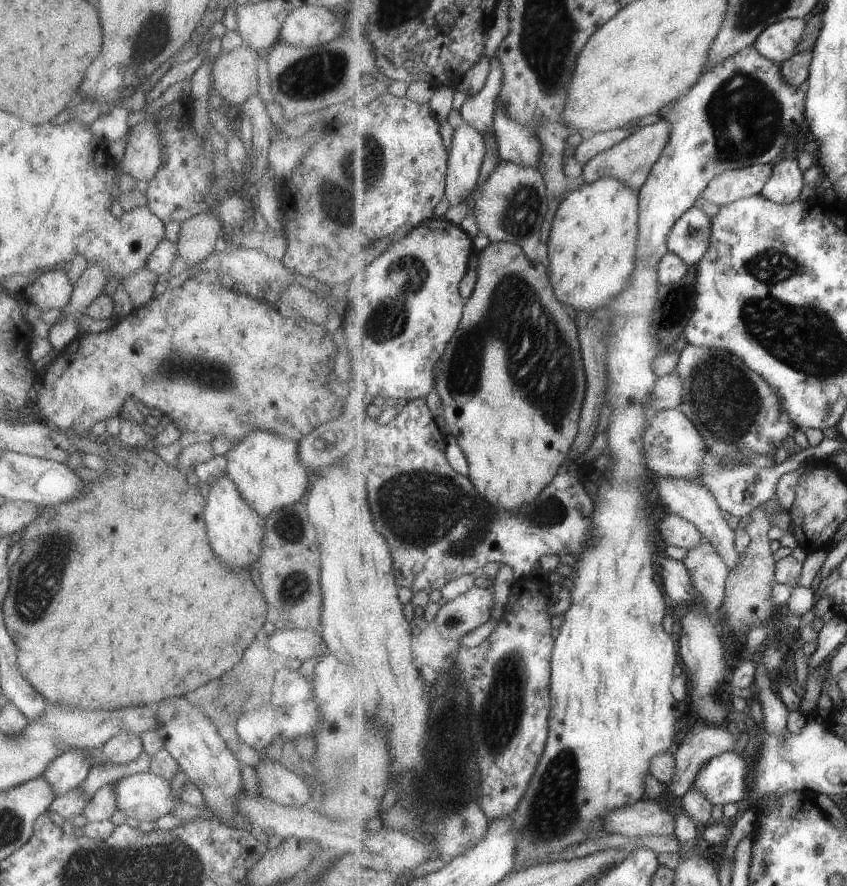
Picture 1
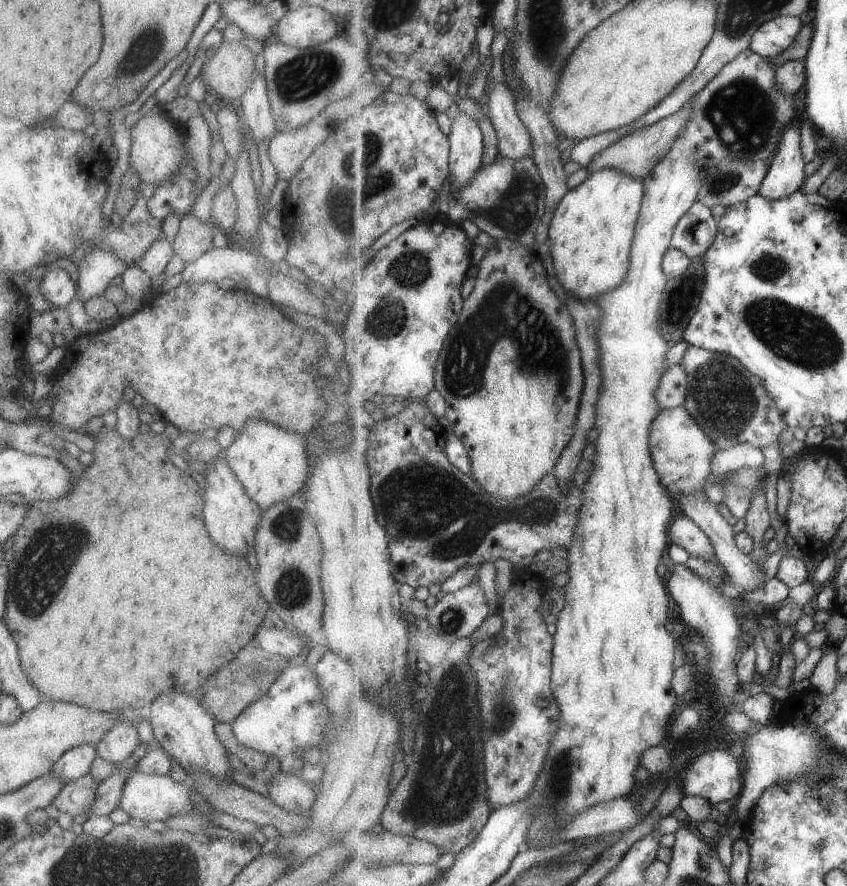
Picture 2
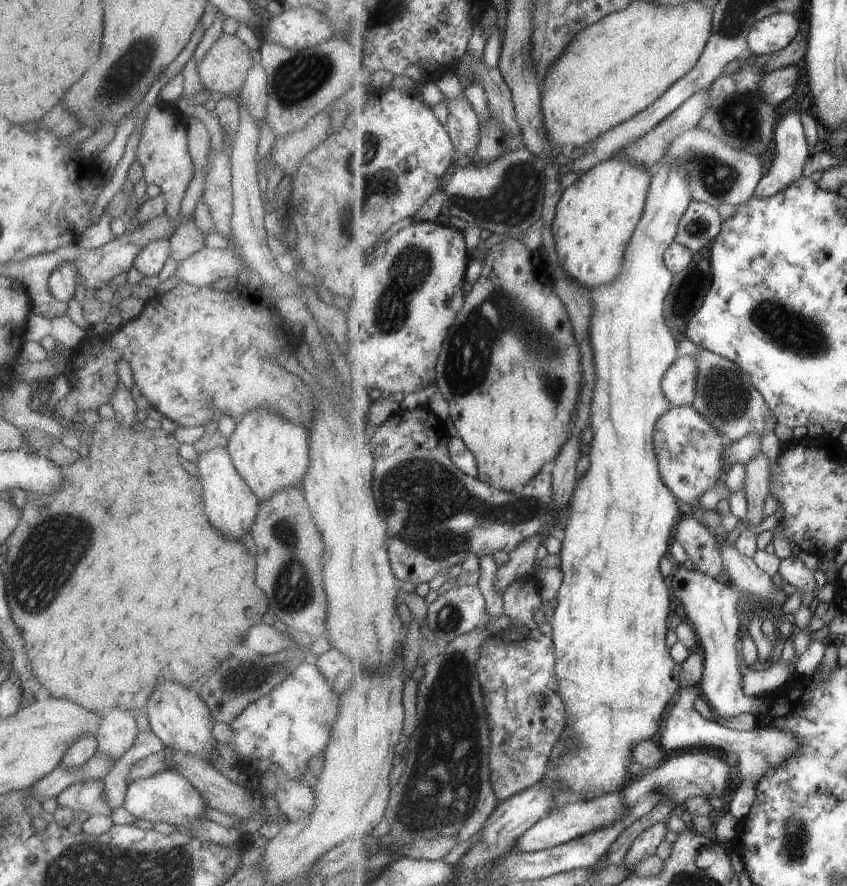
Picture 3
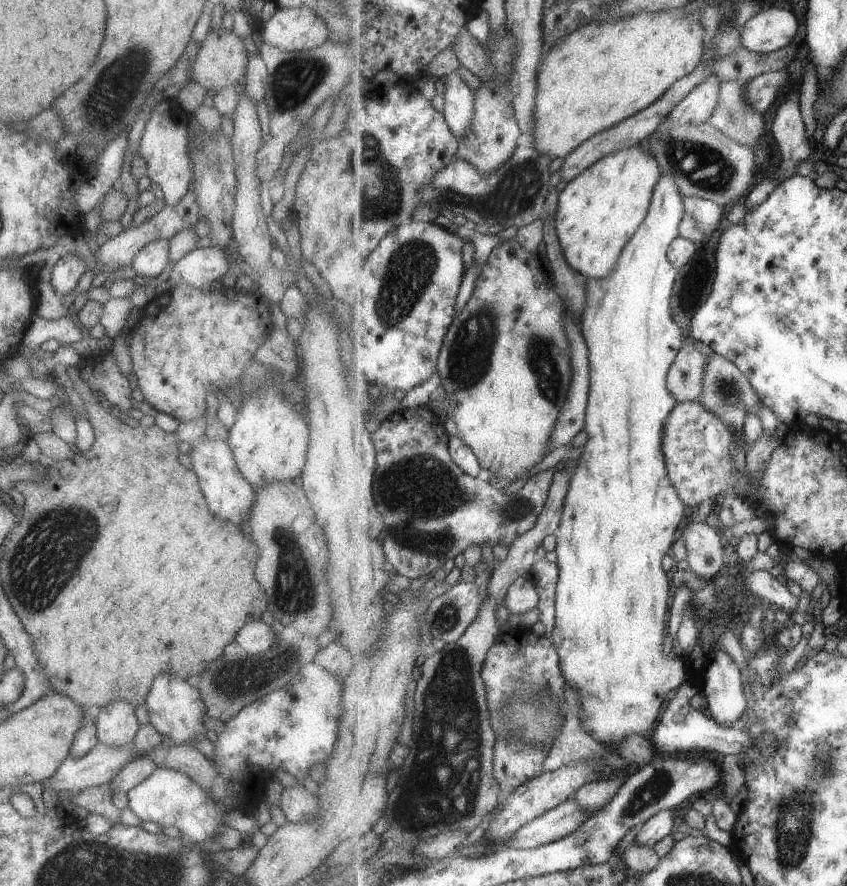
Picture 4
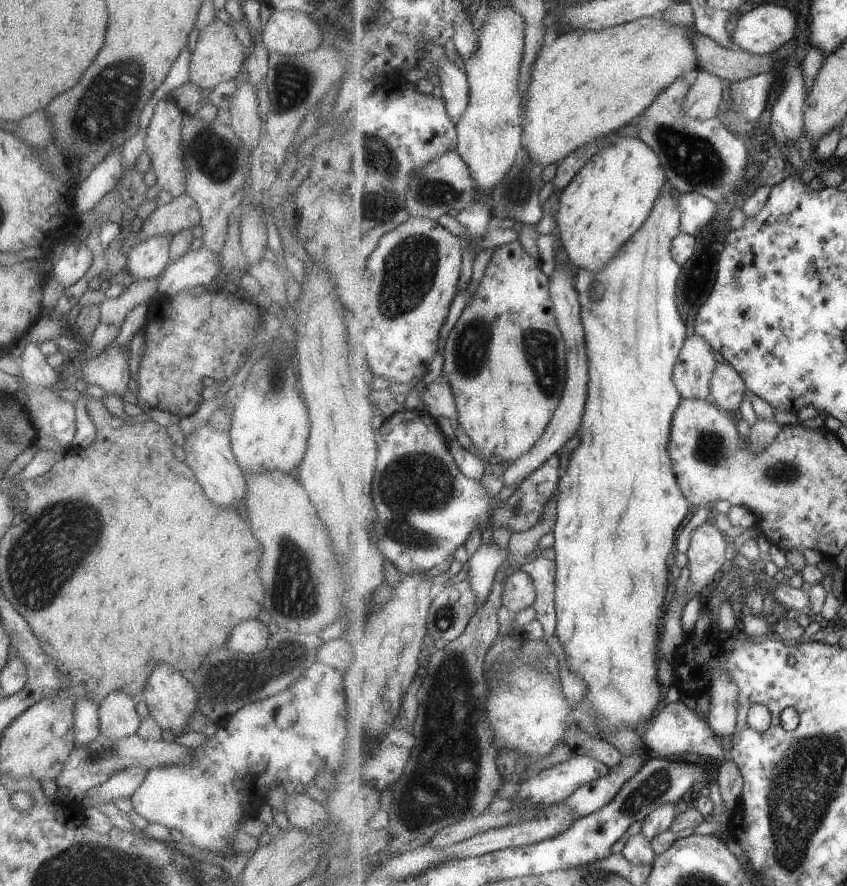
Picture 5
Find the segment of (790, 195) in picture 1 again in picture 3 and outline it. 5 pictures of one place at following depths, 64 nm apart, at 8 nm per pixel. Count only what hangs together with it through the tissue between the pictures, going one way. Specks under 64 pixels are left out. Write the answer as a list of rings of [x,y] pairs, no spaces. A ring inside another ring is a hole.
[[[787,111],[784,116],[779,118],[776,126],[775,149],[776,153],[771,167],[767,170],[766,175],[754,192],[754,195],[758,197],[774,197],[777,193],[783,192],[790,184],[803,177],[803,172],[806,172],[807,160],[813,152],[806,137],[801,115]]]

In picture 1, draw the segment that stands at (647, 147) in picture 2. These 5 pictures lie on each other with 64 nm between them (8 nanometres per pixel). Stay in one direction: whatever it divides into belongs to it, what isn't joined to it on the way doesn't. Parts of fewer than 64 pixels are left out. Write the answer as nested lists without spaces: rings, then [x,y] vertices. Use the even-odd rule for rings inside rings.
[[[665,118],[660,119],[654,125],[637,128],[625,140],[594,156],[587,164],[584,164],[583,176],[586,184],[594,183],[603,177],[613,177],[622,180],[627,186],[639,193],[649,178],[655,163],[660,159],[663,149],[667,146],[672,130],[672,123]]]

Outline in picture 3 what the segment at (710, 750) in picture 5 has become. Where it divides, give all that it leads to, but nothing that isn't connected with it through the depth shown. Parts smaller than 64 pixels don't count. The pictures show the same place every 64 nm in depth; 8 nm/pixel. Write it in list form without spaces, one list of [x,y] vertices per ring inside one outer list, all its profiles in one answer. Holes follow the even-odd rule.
[[[699,684],[679,690],[678,696],[671,705],[667,716],[660,728],[661,746],[665,752],[679,750],[679,748],[695,748],[695,746],[712,746],[713,751],[722,753],[737,753],[740,763],[736,766],[740,774],[739,785],[734,789],[734,796],[728,810],[731,815],[742,821],[751,812],[756,801],[757,785],[759,781],[773,769],[783,767],[786,762],[797,754],[800,742],[793,733],[781,730],[773,725],[757,726],[752,731],[734,731],[719,726],[717,721],[709,722],[701,716],[701,712],[695,708],[695,698],[701,695]]]

